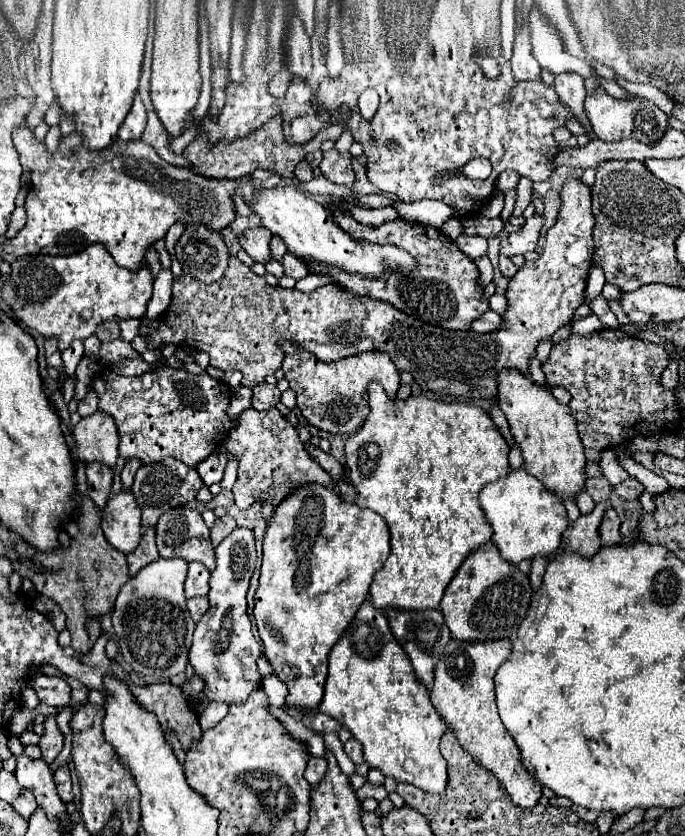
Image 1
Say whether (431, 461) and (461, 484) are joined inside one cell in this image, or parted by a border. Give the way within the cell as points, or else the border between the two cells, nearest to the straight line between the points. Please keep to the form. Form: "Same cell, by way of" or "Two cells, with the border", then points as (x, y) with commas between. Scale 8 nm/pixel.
Same cell, by way of (445, 474)

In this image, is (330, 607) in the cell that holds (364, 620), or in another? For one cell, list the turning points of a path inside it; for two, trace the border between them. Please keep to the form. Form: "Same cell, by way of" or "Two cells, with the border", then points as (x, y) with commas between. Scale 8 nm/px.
Two cells, with the border (324, 690), (328, 675), (329, 653), (333, 645), (337, 643), (345, 629), (355, 618), (359, 607), (369, 597)

